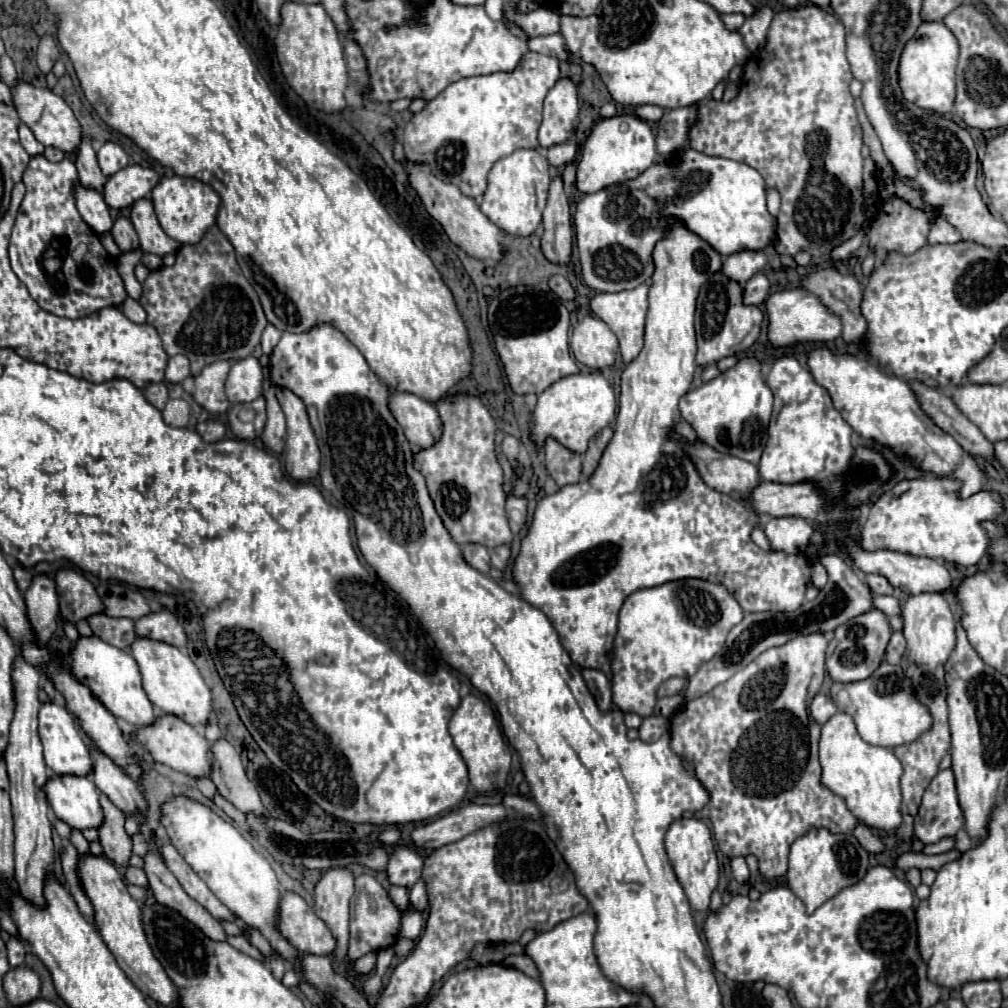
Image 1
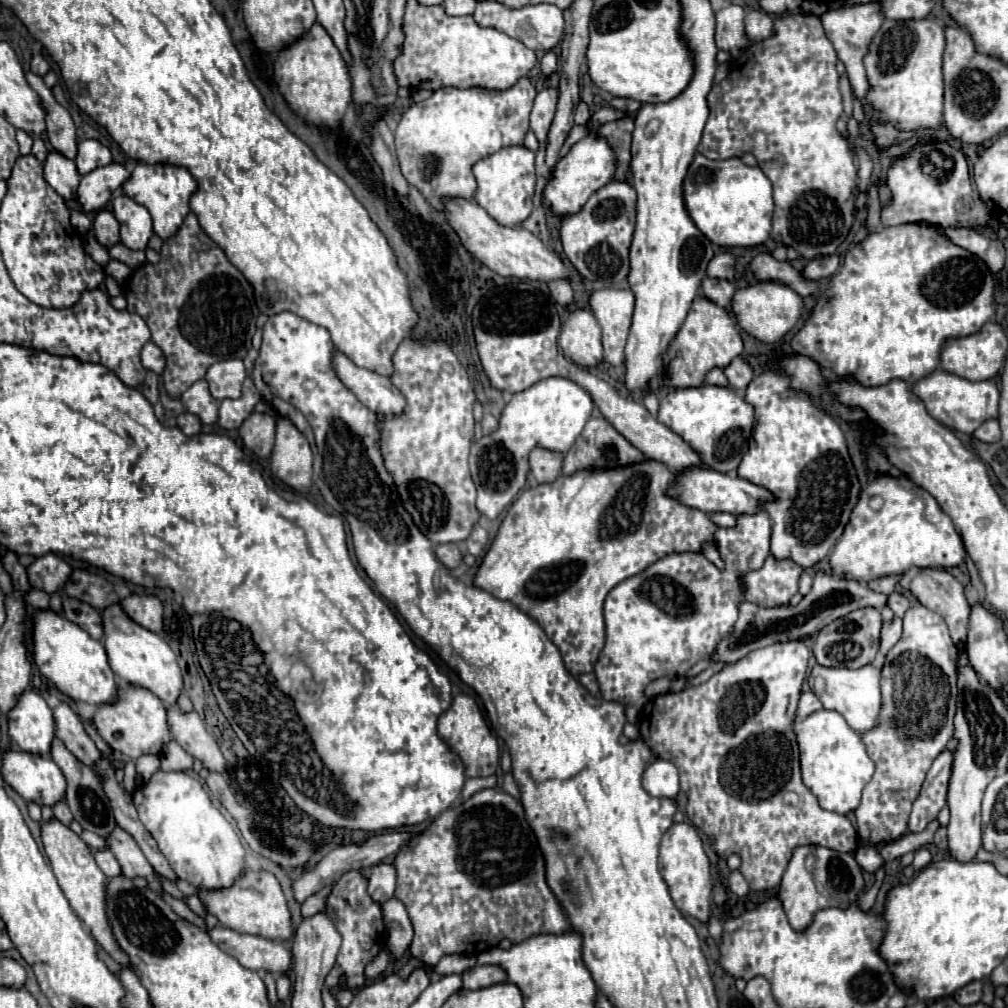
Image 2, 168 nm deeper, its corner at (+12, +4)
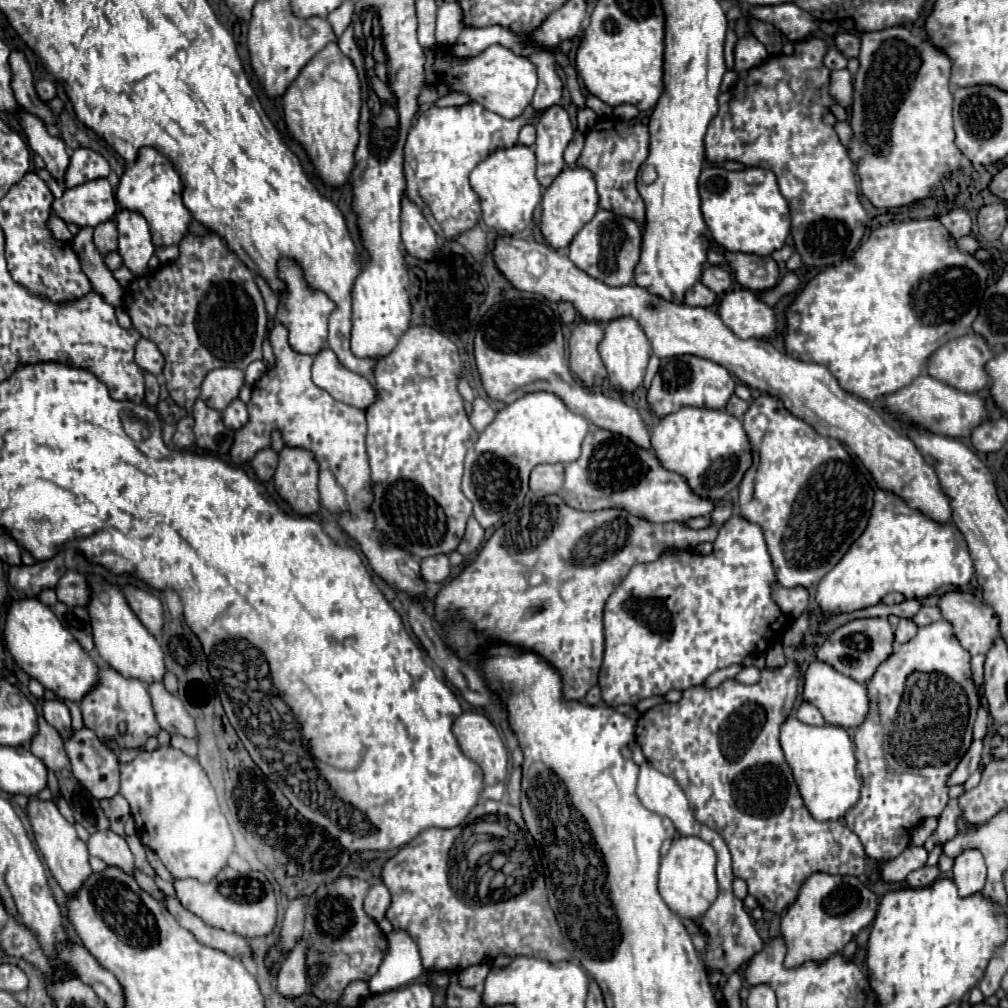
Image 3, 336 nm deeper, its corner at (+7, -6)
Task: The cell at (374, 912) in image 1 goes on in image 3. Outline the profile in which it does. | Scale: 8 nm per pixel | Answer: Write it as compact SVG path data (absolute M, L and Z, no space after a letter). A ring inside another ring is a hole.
M336 877L334 881L330 881L326 885L320 885L314 893L308 895L308 913L304 917L304 939L308 943L306 971L314 963L324 965L324 979L310 981L310 977L308 977L308 983L312 983L312 995L318 997L324 1003L336 1003L348 983L358 981L358 979L368 981L378 971L378 967L384 959L384 953L388 949L386 935L378 929L376 921L364 913L362 901L364 901L366 893L368 893L368 883L366 881L362 881L358 877Z

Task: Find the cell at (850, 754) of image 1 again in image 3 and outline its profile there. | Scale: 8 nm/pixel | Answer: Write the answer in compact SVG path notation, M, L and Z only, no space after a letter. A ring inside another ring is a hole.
M788 715L780 727L780 745L788 767L792 769L794 781L798 785L800 797L814 819L836 821L846 815L850 807L856 805L860 797L862 779L856 773L856 757L852 749L852 739L846 729L836 725L806 725L794 715Z

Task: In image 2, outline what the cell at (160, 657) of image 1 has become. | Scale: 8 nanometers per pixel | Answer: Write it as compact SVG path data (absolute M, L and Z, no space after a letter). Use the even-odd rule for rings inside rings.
M113 605L103 611L103 627L107 657L117 679L121 683L131 683L151 691L165 703L165 707L171 707L171 703L177 705L179 695L183 693L183 673L167 641L161 639L157 633L151 633L135 621L131 621L119 605Z

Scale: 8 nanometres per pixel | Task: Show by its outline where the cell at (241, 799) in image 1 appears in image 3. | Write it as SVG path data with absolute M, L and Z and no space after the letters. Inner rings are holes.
M154 681L152 685L148 685L148 693L150 693L150 699L152 699L156 721L162 729L166 729L170 733L186 735L190 739L196 737L194 719L188 715L182 701L176 695L166 691L164 683Z

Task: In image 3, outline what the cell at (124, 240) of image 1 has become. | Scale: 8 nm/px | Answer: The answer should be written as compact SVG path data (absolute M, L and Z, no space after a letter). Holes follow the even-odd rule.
M104 221L94 227L94 245L102 255L118 249L118 229L114 221Z

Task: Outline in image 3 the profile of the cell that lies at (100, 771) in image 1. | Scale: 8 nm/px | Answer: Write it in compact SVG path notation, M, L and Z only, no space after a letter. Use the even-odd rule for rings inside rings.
M42 701L42 713L44 713L44 719L62 735L62 737L68 737L72 733L72 727L70 727L70 711L64 703L60 701Z

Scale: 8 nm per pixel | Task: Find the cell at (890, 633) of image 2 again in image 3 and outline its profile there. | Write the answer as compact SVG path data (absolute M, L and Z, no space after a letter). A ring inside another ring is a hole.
M900 619L898 627L896 627L896 643L906 643L916 635L918 627L912 619Z

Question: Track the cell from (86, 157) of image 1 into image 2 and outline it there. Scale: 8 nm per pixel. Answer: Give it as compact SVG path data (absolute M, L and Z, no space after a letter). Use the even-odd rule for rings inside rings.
M27 73L29 85L39 93L45 109L47 109L47 137L55 151L67 155L67 159L75 159L77 151L77 129L67 109L63 109L51 95L51 89L45 85L43 77L35 73Z

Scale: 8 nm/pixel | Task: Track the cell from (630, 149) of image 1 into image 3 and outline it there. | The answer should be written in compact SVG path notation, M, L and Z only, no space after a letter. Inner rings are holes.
M568 167L564 169L554 183L546 189L542 197L542 219L540 219L540 233L554 249L566 249L576 237L576 233L596 215L598 211L598 193L596 181L588 169L582 167Z

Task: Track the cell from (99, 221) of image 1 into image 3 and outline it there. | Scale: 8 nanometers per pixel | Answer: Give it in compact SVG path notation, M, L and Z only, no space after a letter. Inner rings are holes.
M20 107L20 117L16 117L16 119L26 133L30 149L36 151L44 159L50 175L58 183L62 183L64 171L68 167L68 161L70 161L70 155L66 153L64 141L60 137L48 135L44 121L40 121L38 117L32 117L32 113L28 113L24 107Z

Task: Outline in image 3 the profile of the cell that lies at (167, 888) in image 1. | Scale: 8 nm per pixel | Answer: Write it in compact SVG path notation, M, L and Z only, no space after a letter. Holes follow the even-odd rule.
M96 831L90 833L86 841L88 853L102 859L106 865L116 865L122 871L130 873L136 869L134 867L134 857L122 837L118 837L114 831Z

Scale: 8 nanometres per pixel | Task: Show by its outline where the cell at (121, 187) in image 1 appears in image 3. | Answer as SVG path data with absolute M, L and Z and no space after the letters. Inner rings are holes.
M108 179L86 181L84 185L66 189L60 199L52 203L52 215L74 223L78 227L96 227L112 219L116 213L116 197Z

